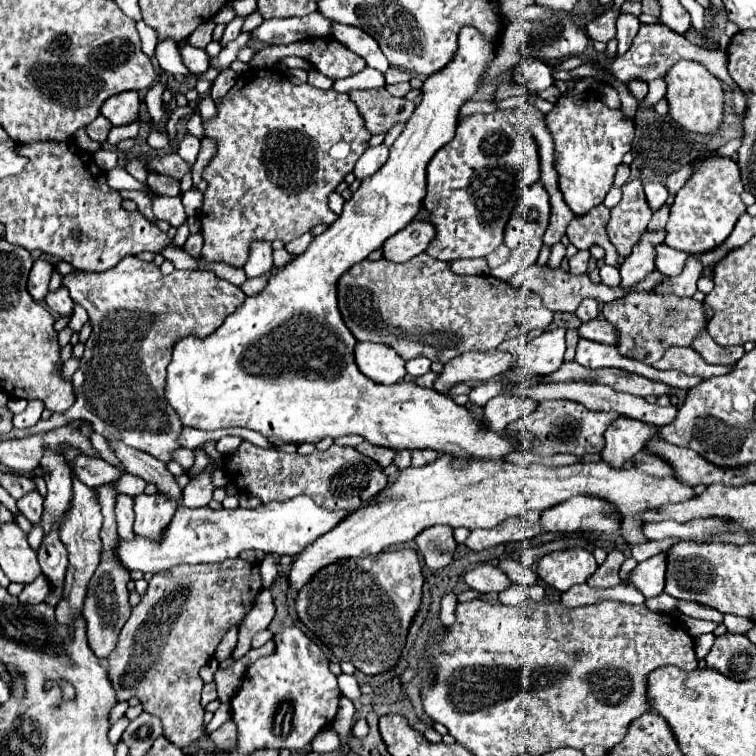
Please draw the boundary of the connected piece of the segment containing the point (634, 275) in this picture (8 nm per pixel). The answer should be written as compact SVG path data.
M665 230L643 232L643 238L635 244L635 250L621 264L621 286L633 286L655 270L655 246L663 244Z

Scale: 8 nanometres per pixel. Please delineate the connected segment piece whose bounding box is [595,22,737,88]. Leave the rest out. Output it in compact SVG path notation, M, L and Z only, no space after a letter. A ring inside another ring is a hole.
M641 24L641 28L639 28L639 32L637 32L637 36L635 36L635 40L633 40L633 44L631 44L631 50L627 52L627 54L623 54L623 56L617 56L613 62L611 62L611 66L607 66L607 68L603 68L603 66L595 66L595 80L599 80L599 82L605 82L605 74L609 72L609 76L613 76L613 80L617 80L617 82L623 82L623 84L627 84L627 82L631 82L631 80L643 80L643 82L651 82L651 80L655 80L655 78L663 78L663 74L675 64L675 62L679 62L679 60L695 60L695 62L699 62L699 64L703 64L713 76L717 76L721 82L725 82L725 86L733 86L733 88L737 88L735 86L735 82L733 82L733 78L729 76L729 72L727 72L727 54L725 52L721 52L721 50L707 50L707 48L701 48L701 46L695 46L693 42L689 42L685 36L681 36L681 34L675 34L673 30L669 30L667 26L663 26L663 24Z

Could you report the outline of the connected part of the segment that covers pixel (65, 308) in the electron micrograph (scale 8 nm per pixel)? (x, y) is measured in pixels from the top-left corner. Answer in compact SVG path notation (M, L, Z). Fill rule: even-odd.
M59 288L59 290L53 292L53 294L47 294L45 302L47 302L47 306L49 306L51 310L55 310L59 316L71 316L71 312L73 312L73 300L71 300L71 296L67 294L65 288Z

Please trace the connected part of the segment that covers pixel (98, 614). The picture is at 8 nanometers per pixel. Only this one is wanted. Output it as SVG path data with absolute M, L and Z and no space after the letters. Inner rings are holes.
M115 482L107 484L107 486L99 486L95 488L95 494L99 498L99 506L101 506L101 514L103 514L103 530L101 530L101 540L103 540L103 554L101 554L101 562L89 582L87 588L87 600L85 600L85 608L83 608L83 616L87 620L87 642L91 644L91 650L99 656L99 658L107 658L117 642L117 634L123 628L123 624L127 622L129 614L131 614L131 606L129 606L129 590L127 584L131 580L129 570L125 566L119 566L119 558L115 558L115 542L119 542L117 536L117 526L115 526L115 502L117 502L117 488Z

